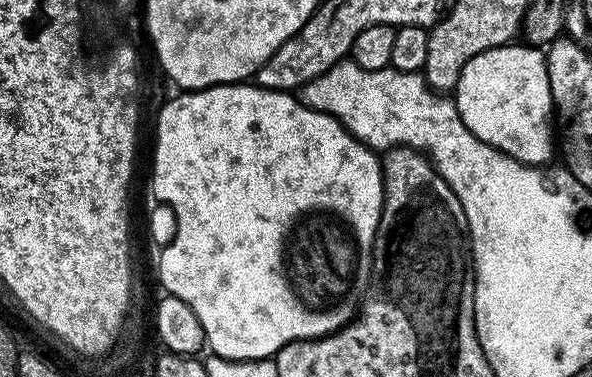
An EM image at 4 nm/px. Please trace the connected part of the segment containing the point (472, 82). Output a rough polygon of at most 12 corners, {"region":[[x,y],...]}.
{"region":[[510,42],[463,66],[467,130],[521,164],[555,152],[545,52]]}

